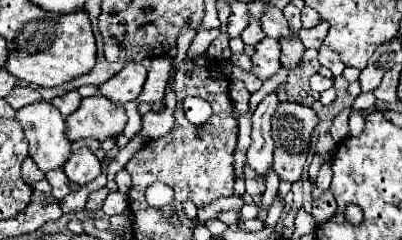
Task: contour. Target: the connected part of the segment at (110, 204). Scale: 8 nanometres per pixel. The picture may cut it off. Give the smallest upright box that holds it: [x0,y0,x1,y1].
[102,191,128,217]

